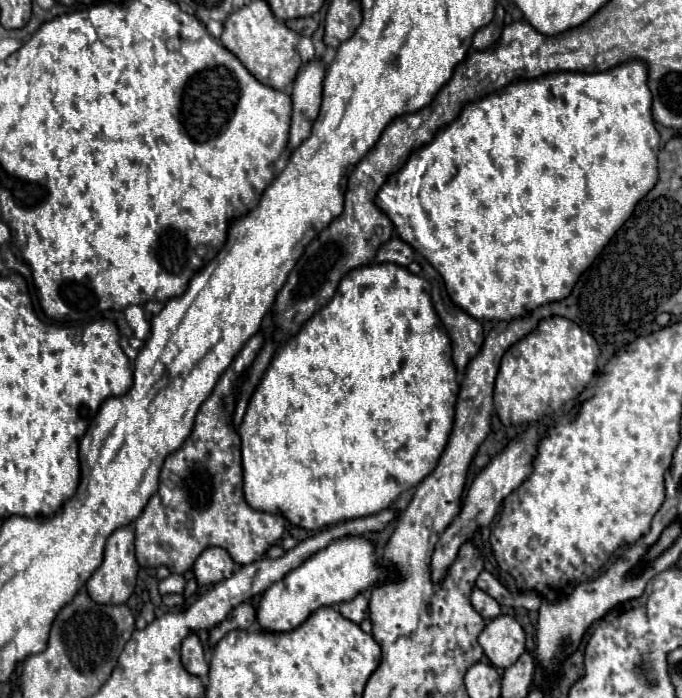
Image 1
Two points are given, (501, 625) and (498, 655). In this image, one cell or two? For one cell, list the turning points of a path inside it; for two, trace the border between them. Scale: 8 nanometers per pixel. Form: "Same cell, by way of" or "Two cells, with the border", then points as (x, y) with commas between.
Same cell, by way of (497, 640)

